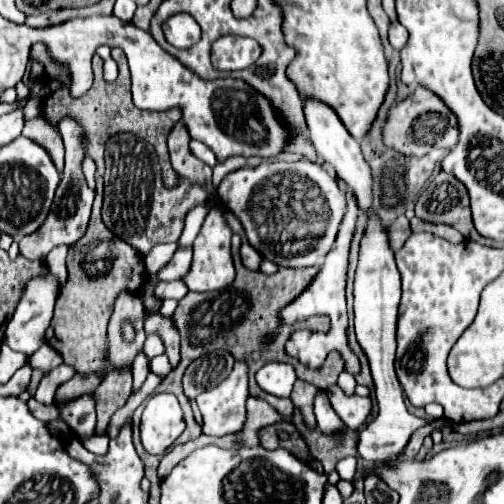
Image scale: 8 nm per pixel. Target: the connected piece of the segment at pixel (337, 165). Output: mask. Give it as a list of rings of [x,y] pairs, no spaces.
[[[301,97],[301,101],[303,101],[303,113],[307,119],[307,127],[309,127],[309,137],[311,137],[311,143],[315,145],[315,151],[319,153],[319,159],[331,165],[337,171],[337,175],[353,189],[353,193],[357,195],[359,207],[363,211],[371,209],[371,169],[361,155],[359,143],[347,133],[345,125],[339,121],[337,113],[327,103],[317,101],[315,97]]]

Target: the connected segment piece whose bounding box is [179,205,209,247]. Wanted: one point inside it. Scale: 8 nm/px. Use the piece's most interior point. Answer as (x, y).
(195, 217)

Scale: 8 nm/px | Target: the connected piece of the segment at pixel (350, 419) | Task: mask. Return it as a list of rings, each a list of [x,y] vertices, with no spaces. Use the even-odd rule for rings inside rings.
[[[331,385],[327,389],[327,395],[335,413],[343,419],[343,423],[351,431],[359,431],[363,423],[371,417],[371,407],[373,407],[371,397],[359,397],[359,395],[347,397],[337,385]]]

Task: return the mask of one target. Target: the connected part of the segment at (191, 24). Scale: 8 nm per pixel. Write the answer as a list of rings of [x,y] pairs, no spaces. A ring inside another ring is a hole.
[[[175,13],[163,23],[163,35],[173,47],[187,49],[201,39],[201,29],[189,13]]]

